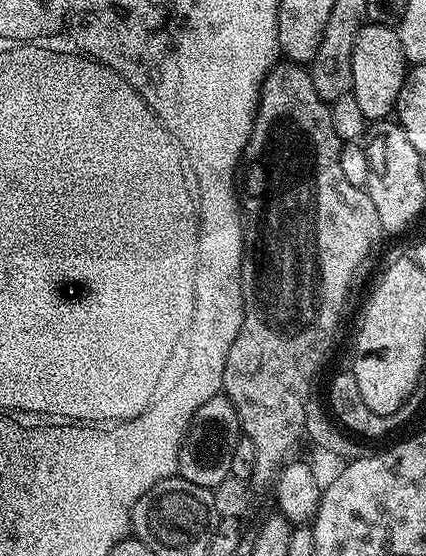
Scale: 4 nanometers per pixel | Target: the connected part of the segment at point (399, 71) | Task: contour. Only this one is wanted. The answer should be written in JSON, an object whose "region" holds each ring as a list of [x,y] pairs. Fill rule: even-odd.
{"region":[[[392,25],[379,26],[376,28],[363,28],[355,36],[355,48],[351,52],[351,76],[353,88],[351,99],[357,105],[357,110],[365,118],[370,118],[370,123],[376,124],[388,119],[396,111],[399,92],[405,83],[407,63],[400,33]]]}

